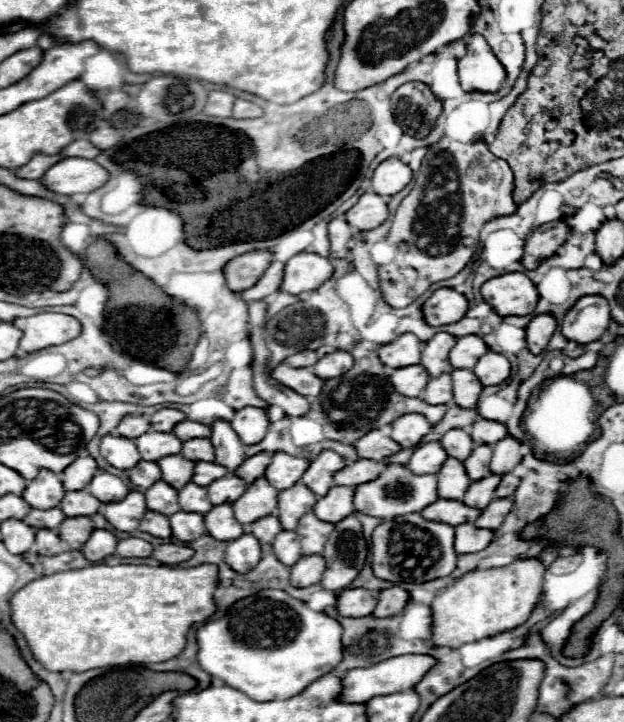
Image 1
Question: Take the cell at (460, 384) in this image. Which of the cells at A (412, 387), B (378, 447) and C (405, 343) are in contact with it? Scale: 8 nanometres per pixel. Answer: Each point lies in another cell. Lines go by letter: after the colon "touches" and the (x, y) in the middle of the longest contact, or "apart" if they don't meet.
A: apart
B: apart
C: apart

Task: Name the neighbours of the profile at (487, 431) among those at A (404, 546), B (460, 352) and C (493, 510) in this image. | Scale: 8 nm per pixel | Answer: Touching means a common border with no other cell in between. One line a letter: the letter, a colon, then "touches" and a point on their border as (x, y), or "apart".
A: apart
B: apart
C: apart

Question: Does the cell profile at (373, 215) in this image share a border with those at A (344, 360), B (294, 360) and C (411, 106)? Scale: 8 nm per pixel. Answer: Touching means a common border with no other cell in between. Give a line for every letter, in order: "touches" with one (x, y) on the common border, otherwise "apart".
A: apart
B: apart
C: apart

